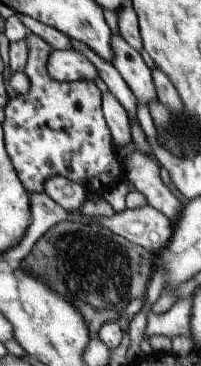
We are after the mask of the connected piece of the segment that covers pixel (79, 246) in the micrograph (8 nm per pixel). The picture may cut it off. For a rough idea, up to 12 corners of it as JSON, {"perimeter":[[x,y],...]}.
{"perimeter":[[62,221],[22,268],[91,338],[144,300],[156,258],[100,223]]}

